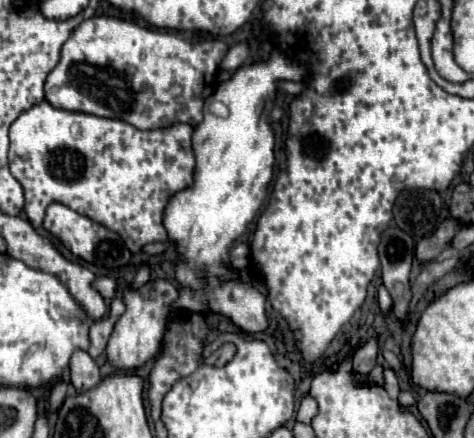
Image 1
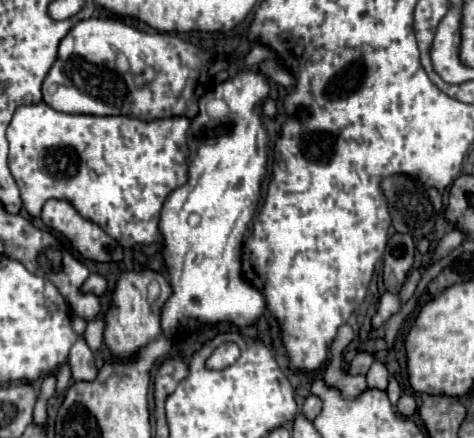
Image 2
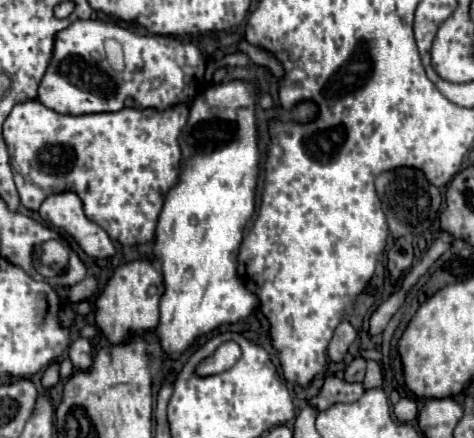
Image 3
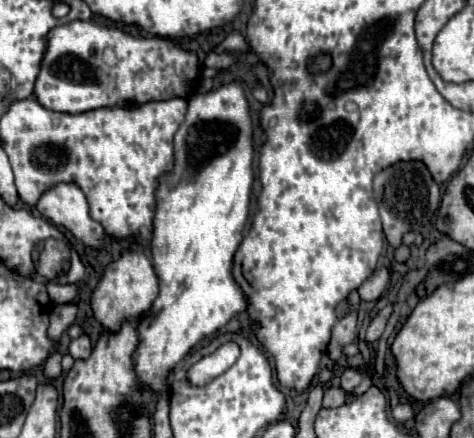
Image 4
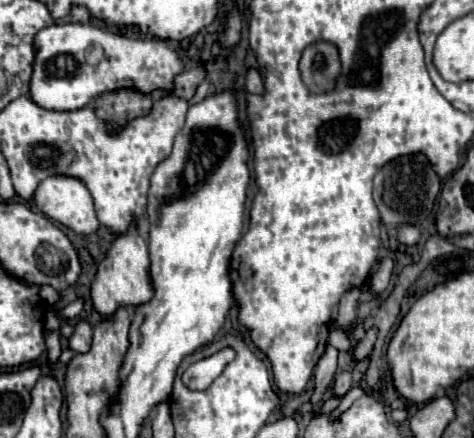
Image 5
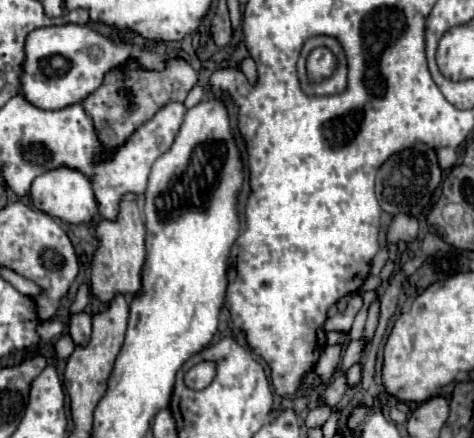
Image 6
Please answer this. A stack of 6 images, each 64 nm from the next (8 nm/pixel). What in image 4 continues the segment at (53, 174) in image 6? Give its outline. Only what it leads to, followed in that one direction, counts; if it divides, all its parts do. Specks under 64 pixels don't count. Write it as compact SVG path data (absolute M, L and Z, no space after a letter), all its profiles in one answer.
M60 182L50 186L36 202L36 210L50 222L70 230L86 246L102 246L104 228L92 220L86 194L76 184Z

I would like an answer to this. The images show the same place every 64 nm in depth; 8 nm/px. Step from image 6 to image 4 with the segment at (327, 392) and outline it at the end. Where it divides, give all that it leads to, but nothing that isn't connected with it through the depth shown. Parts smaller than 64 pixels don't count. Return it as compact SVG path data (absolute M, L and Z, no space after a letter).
M346 368L342 372L342 376L340 376L340 388L344 392L350 392L352 388L356 388L360 384L360 380L362 380L362 376L360 376L360 372L356 368Z

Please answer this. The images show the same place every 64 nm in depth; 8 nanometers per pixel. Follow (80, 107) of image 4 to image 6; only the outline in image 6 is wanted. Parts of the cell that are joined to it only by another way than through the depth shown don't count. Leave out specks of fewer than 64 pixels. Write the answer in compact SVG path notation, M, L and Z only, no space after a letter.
M62 24L50 28L36 28L28 34L28 40L24 42L24 76L20 76L22 96L42 110L58 110L70 104L78 104L88 94L100 88L110 68L118 66L120 62L126 62L128 58L136 58L144 68L150 70L162 70L166 60L164 54L152 50L116 44L88 26Z

